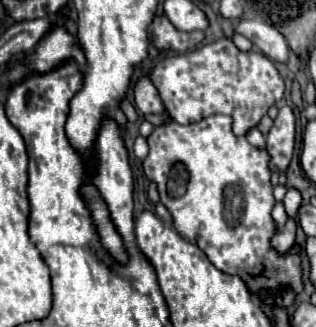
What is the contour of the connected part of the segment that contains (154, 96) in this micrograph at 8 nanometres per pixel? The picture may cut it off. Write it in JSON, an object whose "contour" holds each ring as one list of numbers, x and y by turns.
{"contour":[[141,77,135,83,135,105,143,115,151,115,151,113,161,113,163,111,163,103,161,97,157,93,157,89,153,87,153,83,149,81,149,77]]}

